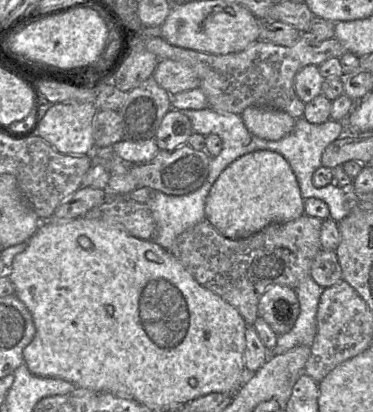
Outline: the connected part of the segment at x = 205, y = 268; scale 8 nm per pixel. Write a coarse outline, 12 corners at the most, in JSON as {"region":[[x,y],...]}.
{"region":[[304,215],[242,239],[207,220],[167,251],[249,326],[273,285],[295,289],[330,217]]}

